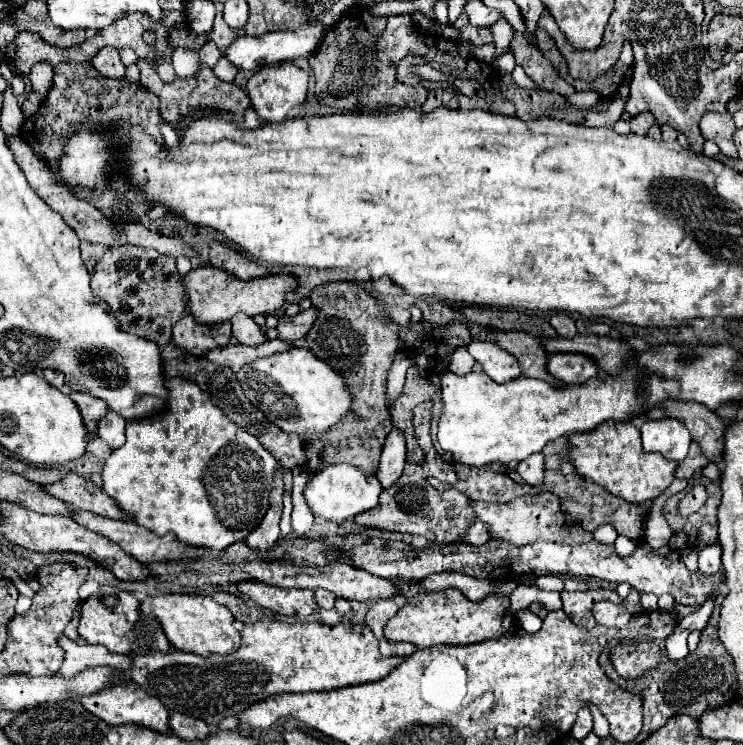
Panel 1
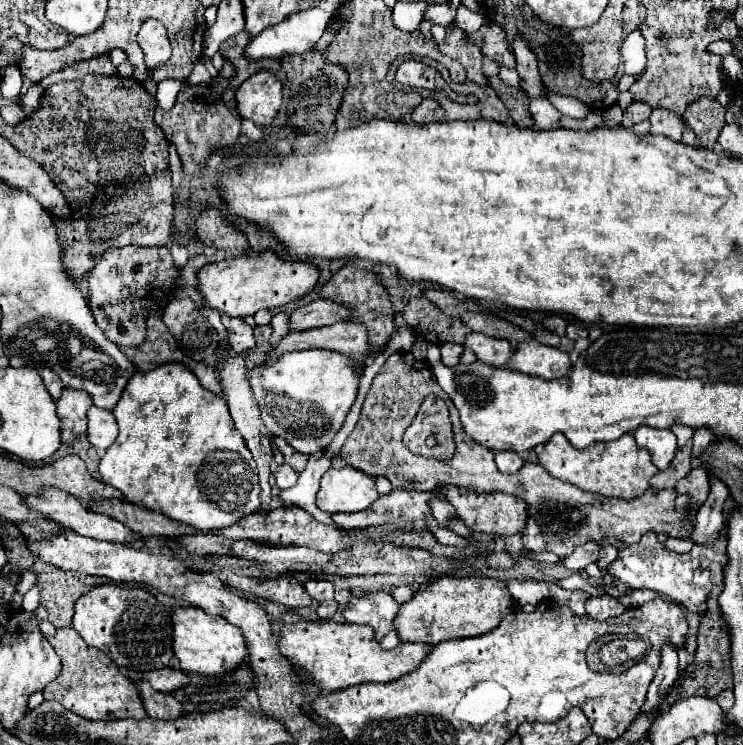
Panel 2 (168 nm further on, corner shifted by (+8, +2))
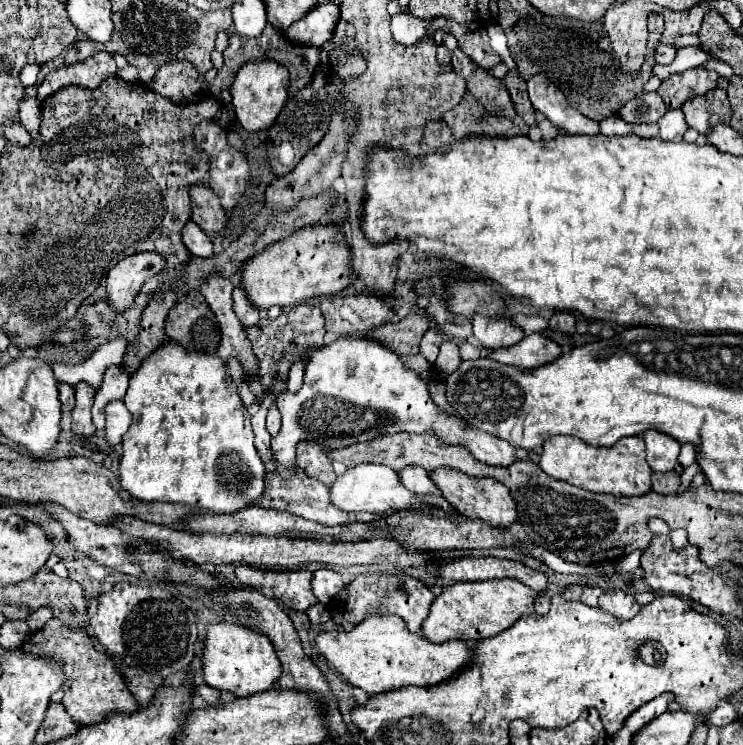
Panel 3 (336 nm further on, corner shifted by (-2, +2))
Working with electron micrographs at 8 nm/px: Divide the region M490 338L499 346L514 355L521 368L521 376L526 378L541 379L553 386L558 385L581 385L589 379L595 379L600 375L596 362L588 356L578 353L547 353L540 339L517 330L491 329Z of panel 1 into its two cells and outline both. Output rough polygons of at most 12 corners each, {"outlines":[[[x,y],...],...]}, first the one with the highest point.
{"outlines":[[[491,329],[490,338],[514,355],[521,376],[563,385],[547,369],[540,339],[517,330]],[[549,353],[547,369],[567,385],[600,375],[596,362],[578,353]]]}

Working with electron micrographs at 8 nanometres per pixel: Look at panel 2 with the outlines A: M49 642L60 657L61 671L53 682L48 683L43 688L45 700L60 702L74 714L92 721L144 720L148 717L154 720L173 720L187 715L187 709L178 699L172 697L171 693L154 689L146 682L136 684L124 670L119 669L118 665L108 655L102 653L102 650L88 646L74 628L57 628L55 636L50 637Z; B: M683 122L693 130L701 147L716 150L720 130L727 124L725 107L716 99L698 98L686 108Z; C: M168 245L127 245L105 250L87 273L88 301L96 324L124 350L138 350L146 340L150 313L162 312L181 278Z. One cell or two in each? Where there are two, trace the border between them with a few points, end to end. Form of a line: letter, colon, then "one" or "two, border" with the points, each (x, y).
A: two, border (136, 684), (143, 707), (149, 716)
B: one
C: one

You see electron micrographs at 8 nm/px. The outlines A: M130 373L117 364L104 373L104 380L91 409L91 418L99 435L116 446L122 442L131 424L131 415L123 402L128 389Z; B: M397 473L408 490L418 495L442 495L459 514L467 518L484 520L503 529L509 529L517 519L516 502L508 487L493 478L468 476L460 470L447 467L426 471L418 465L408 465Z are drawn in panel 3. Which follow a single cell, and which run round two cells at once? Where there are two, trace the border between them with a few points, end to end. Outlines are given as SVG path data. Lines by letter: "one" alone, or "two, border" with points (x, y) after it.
A: two, border (122, 399), (111, 398), (105, 404), (103, 408), (104, 433)
B: two, border (427, 471), (427, 476), (441, 494)

